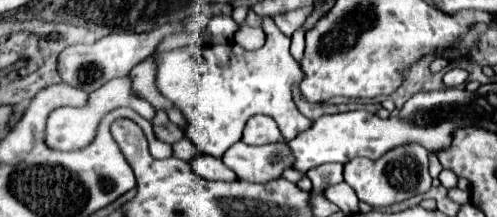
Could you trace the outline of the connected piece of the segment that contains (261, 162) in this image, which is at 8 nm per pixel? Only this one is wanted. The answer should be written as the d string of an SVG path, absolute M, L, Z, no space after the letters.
M236 142L224 152L222 162L246 182L270 182L280 178L286 168L292 168L292 152L288 144L248 146Z

